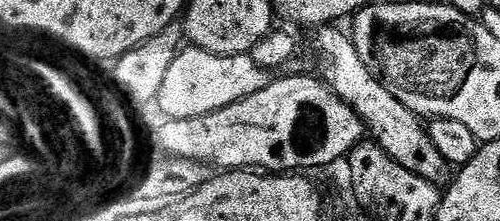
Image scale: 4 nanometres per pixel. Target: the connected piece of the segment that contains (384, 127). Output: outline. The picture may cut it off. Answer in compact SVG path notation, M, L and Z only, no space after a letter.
M323 26L313 33L314 44L322 51L326 65L320 73L321 79L329 84L331 92L339 96L345 104L352 106L362 118L362 123L374 135L373 143L387 152L400 166L412 170L425 180L441 181L442 171L448 164L440 151L433 145L427 132L427 125L412 110L408 110L399 100L392 98L377 76L372 75L368 66L360 62L353 39L341 32L338 26Z

